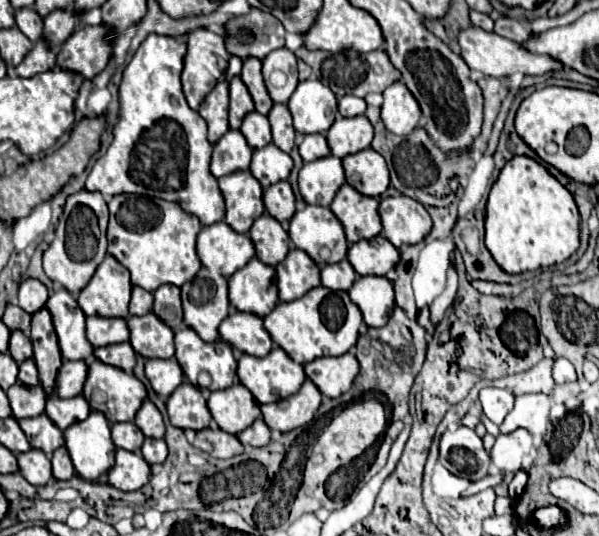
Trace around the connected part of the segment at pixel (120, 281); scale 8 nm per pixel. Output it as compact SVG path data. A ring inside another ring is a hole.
M111 254L95 270L93 278L79 292L79 308L85 316L105 316L105 318L127 318L129 316L129 294L131 280L123 264L119 264Z

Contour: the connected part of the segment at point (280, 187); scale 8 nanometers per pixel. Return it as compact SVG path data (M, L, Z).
M281 180L281 182L265 188L263 204L275 220L287 222L295 212L295 196L293 196L291 184L287 180Z

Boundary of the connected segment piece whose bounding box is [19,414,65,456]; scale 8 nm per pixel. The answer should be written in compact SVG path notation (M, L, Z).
M45 414L29 418L29 420L19 420L19 426L25 432L29 444L33 448L43 450L47 456L51 456L55 448L59 448L59 446L65 444L63 432Z

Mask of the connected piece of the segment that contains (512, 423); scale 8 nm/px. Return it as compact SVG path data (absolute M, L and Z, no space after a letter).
M529 394L515 400L513 410L505 416L499 426L501 434L511 434L517 428L525 428L531 436L543 436L549 424L549 396Z

